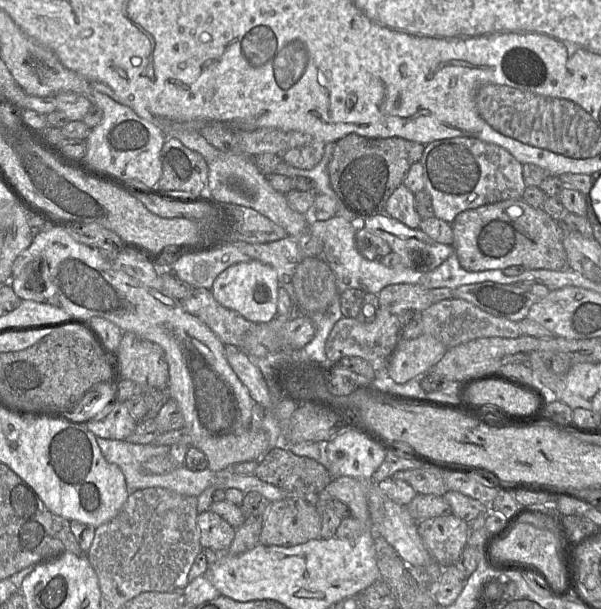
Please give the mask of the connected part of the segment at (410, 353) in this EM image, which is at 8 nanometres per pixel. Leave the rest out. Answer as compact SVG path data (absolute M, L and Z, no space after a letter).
M430 334L400 339L387 365L388 381L403 384L418 379L434 366L447 348Z

